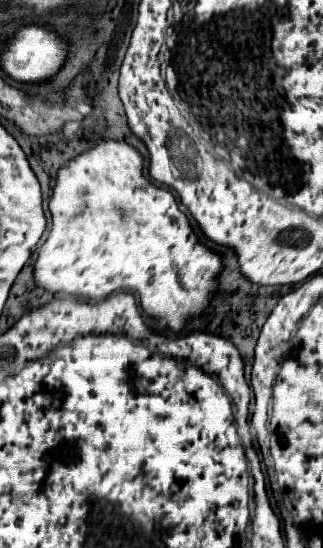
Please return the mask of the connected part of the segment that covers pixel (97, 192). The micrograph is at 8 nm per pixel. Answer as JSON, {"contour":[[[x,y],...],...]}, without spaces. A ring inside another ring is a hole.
{"contour":[[[102,140],[58,170],[54,196],[50,200],[52,230],[40,248],[50,244],[62,260],[58,260],[58,264],[36,264],[36,268],[42,266],[50,270],[42,270],[44,274],[40,274],[40,270],[34,268],[34,276],[38,276],[36,282],[40,288],[84,294],[84,298],[90,300],[106,298],[114,290],[136,290],[146,314],[166,318],[170,330],[180,330],[186,320],[200,316],[206,308],[212,290],[218,286],[216,280],[222,262],[218,254],[200,244],[170,190],[166,190],[166,210],[170,212],[168,224],[174,228],[174,238],[158,236],[158,224],[162,224],[162,212],[158,212],[158,204],[154,204],[158,192],[146,192],[146,184],[150,182],[142,174],[142,164],[142,156],[130,144]],[[58,270],[62,270],[62,278],[40,278],[58,276]]]}

